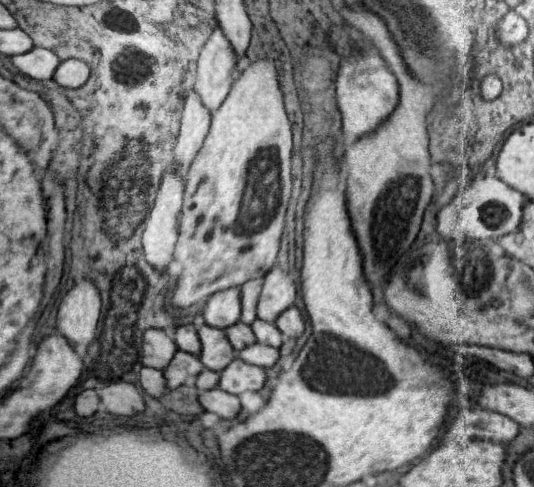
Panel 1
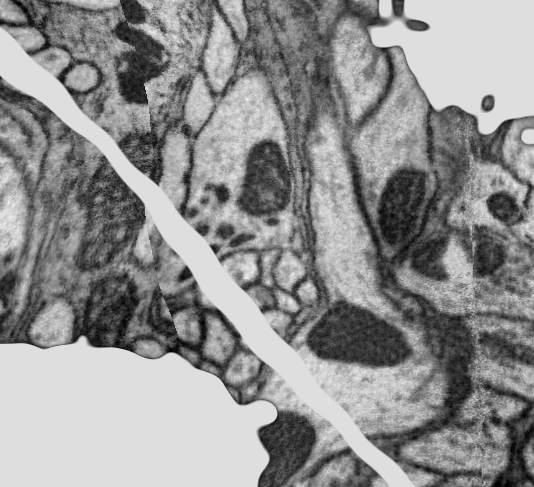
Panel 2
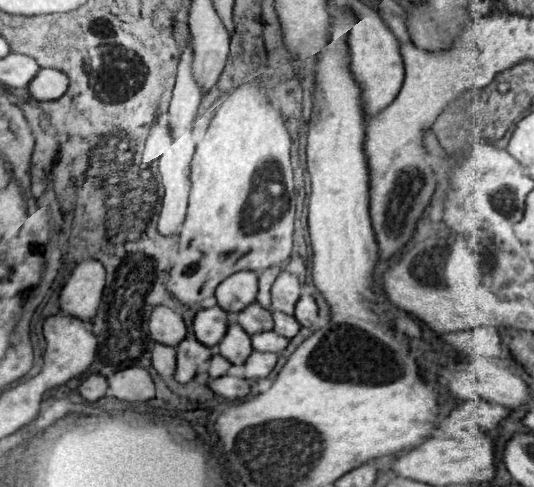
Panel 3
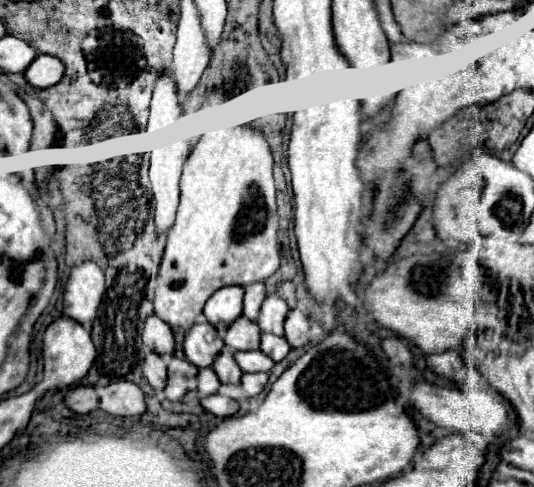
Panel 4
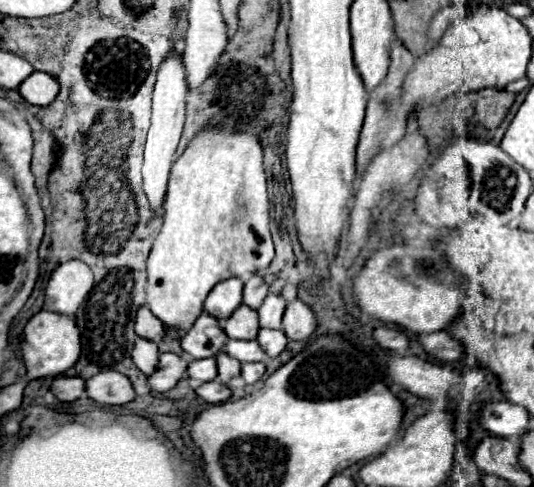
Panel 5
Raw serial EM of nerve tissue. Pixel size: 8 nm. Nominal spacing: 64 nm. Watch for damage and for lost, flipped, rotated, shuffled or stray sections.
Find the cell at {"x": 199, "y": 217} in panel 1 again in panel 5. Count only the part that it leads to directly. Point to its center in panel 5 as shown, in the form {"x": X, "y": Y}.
{"x": 215, "y": 220}

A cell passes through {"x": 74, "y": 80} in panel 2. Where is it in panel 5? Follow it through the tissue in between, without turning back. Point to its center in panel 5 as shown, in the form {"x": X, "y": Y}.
{"x": 40, "y": 89}

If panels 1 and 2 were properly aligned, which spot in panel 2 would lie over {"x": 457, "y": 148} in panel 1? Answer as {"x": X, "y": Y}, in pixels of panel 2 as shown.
{"x": 463, "y": 138}

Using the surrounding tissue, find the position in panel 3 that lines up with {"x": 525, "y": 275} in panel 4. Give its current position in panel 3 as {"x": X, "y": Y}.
{"x": 525, "y": 261}

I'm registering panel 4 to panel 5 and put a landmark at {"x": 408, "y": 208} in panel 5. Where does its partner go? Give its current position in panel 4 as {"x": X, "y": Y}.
{"x": 415, "y": 219}

